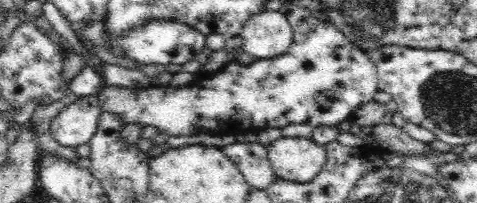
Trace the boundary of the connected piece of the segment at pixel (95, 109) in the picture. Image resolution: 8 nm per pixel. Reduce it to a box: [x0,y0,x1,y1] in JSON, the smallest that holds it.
[52,96,103,147]

